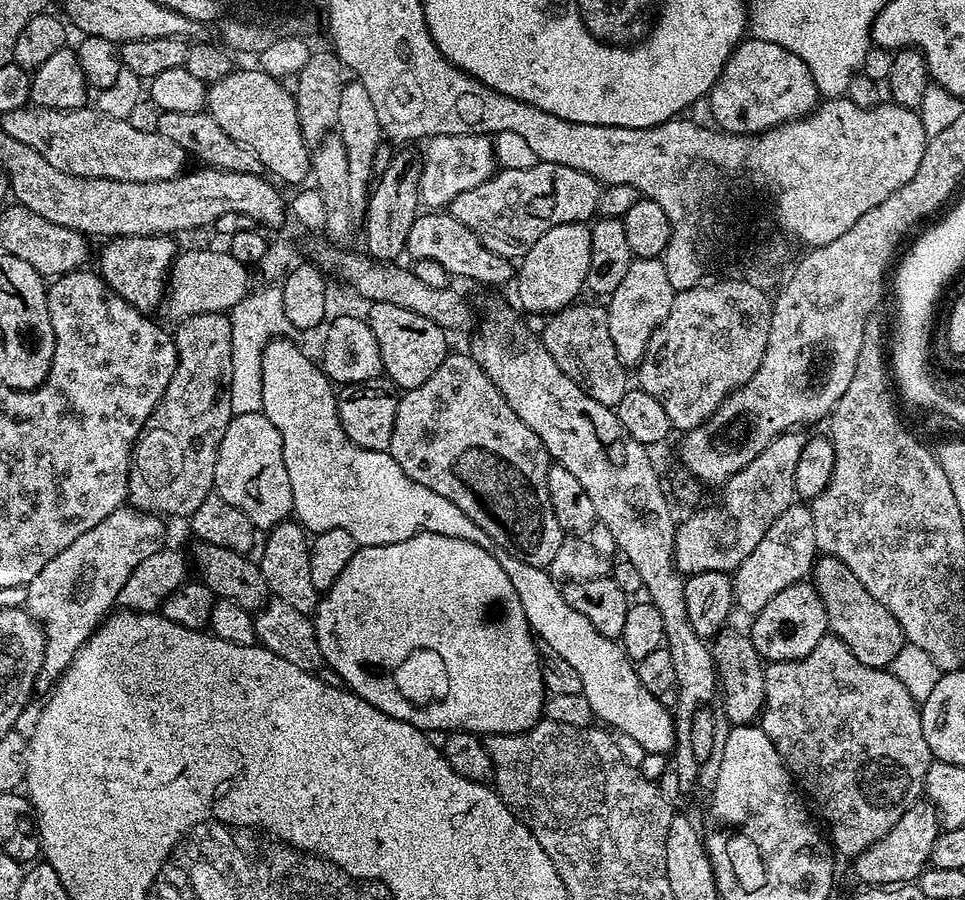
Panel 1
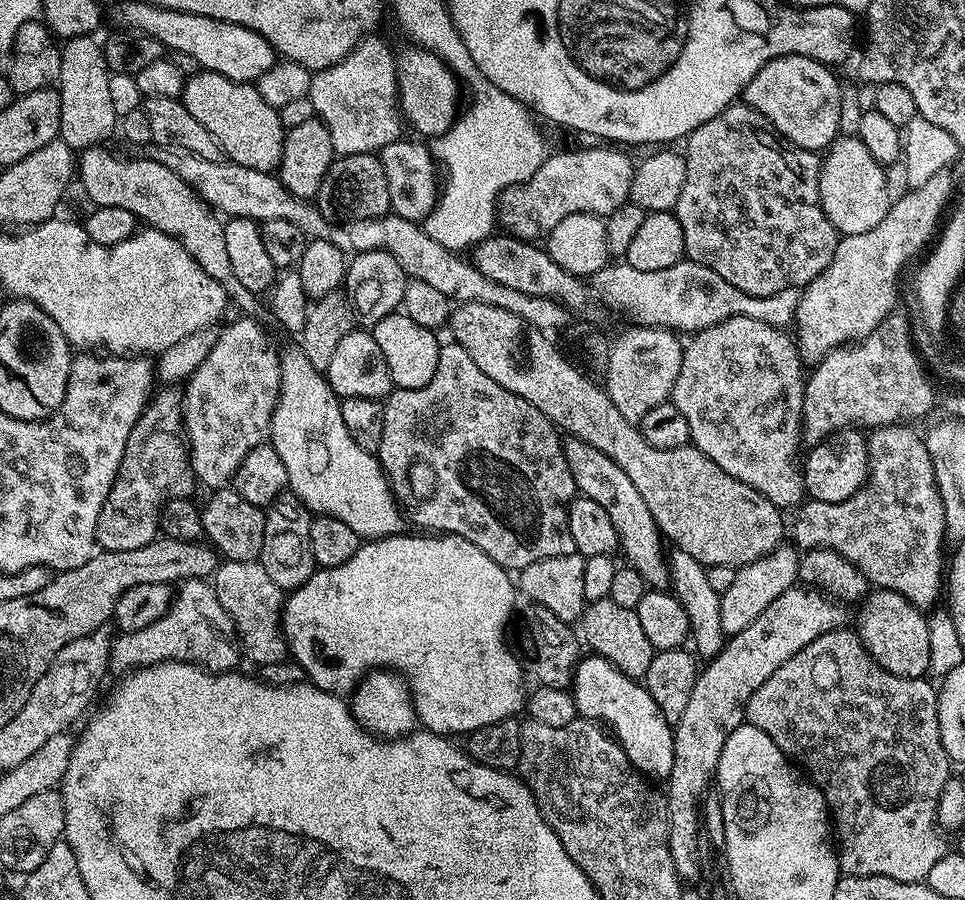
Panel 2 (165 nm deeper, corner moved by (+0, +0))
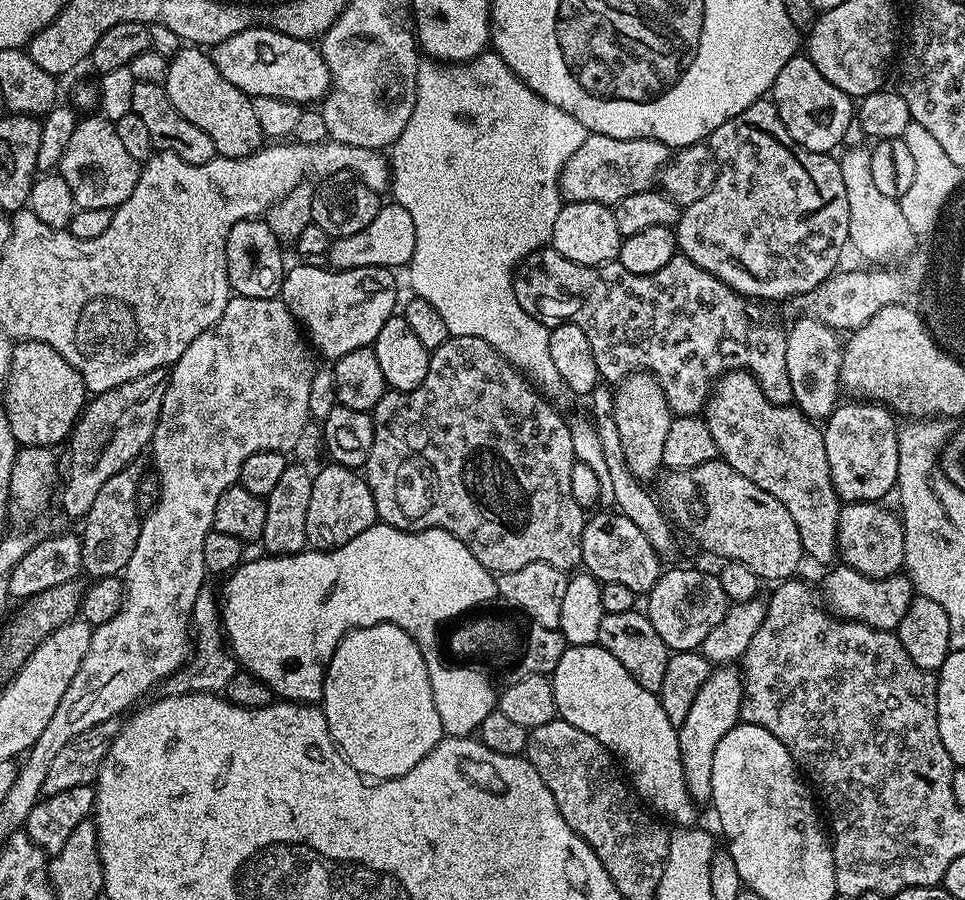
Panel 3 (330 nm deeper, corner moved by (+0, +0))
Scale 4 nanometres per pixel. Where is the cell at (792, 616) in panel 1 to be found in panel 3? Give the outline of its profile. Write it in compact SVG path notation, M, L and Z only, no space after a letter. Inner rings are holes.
M848 502L838 514L836 551L845 565L875 580L897 575L904 566L904 522L880 502Z

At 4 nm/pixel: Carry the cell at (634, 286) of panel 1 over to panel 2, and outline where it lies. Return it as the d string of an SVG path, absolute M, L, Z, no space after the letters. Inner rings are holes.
M663 326L636 327L640 328L628 328L617 340L611 341L606 369L608 377L602 380L622 418L633 422L639 422L643 416L650 414L650 410L654 410L654 406L665 403L671 397L684 357L681 337L673 329Z

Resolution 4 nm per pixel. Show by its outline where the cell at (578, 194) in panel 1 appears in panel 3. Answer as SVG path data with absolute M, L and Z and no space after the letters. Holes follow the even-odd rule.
M589 134L582 142L582 146L578 146L574 154L570 154L570 162L566 162L566 166L560 172L561 197L568 202L598 202L615 206L622 202L622 198L626 198L626 194L649 191L659 181L664 165L669 159L668 145L657 140L623 140Z

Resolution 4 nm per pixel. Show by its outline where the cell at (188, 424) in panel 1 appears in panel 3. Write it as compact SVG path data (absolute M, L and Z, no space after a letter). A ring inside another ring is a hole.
M133 462L114 474L102 485L94 497L87 513L82 517L84 532L79 533L82 546L82 569L89 572L89 577L115 576L123 573L130 562L130 554L134 554L134 546L138 546L138 534L142 514L136 505L138 482L142 475L139 463Z

